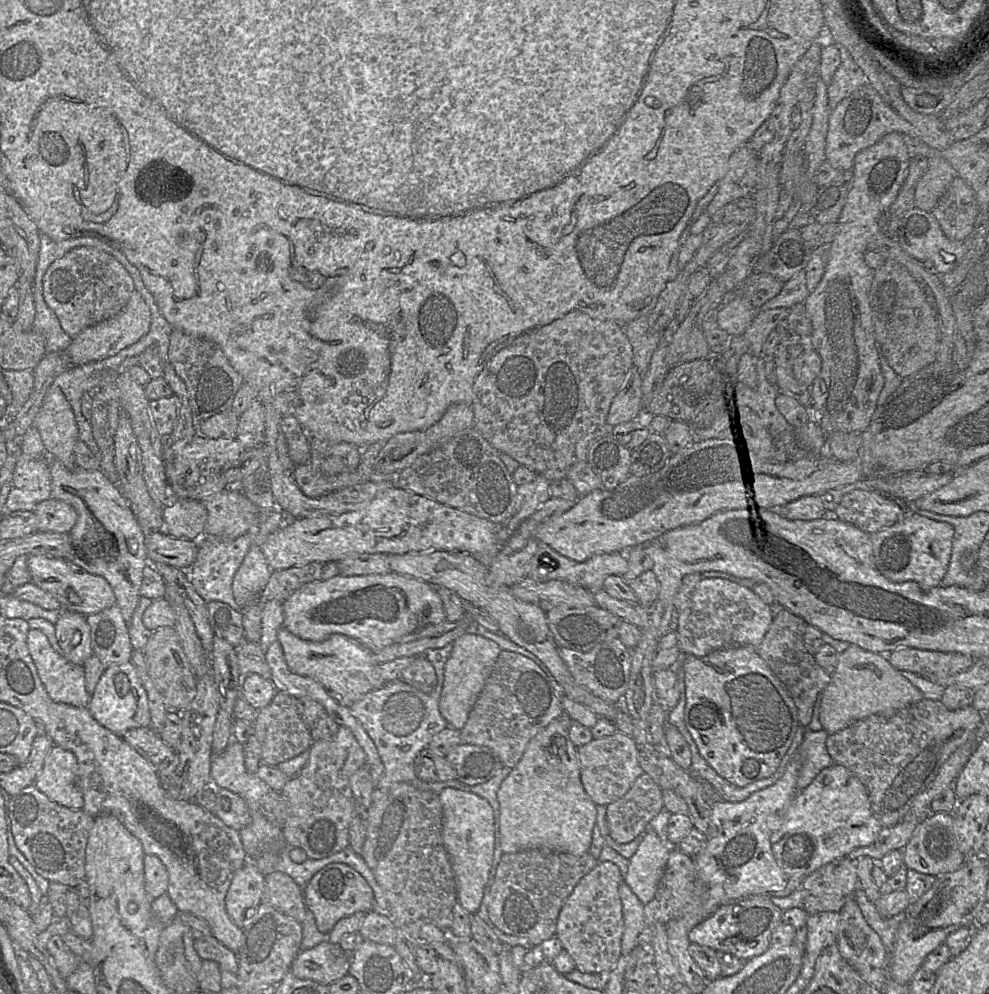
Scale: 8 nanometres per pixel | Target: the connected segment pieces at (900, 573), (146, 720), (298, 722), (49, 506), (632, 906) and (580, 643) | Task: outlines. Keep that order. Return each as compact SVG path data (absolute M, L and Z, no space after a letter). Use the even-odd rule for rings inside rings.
M907 504L906 516L893 524L870 534L877 569L893 582L915 581L923 588L939 586L947 572L951 557L954 528L946 522L921 516Z
M131 662L106 668L90 695L88 708L93 718L103 727L122 736L134 728L150 728L151 713L147 693Z
M277 692L272 701L258 710L253 723L255 736L261 745L263 764L276 766L308 750L313 742L309 728L298 715L295 698L283 692Z
M53 497L38 503L33 511L38 519L40 532L69 533L78 518L71 505Z
M624 880L621 882L619 894L624 920L621 954L627 955L639 944L639 935L645 928L644 904Z
M556 606L545 611L547 625L558 647L587 652L599 644L618 639L618 626L622 621L613 613L598 606Z

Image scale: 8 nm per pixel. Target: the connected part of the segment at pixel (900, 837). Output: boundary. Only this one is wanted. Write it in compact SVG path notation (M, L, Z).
M901 821L892 827L882 827L874 842L851 851L847 856L850 859L868 856L879 862L889 851L894 849L903 850L918 824L910 821Z

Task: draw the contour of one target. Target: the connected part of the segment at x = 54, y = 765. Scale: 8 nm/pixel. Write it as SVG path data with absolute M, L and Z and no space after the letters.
M53 745L34 785L52 801L74 810L84 808L84 798L77 786L78 764L74 754Z

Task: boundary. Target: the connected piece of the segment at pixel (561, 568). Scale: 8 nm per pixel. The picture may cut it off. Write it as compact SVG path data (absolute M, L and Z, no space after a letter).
M540 542L530 562L528 562L527 577L541 582L562 580L589 591L597 591L603 588L604 581L608 576L622 577L627 572L627 569L626 552L594 555L586 561L579 562L561 555L547 544Z

